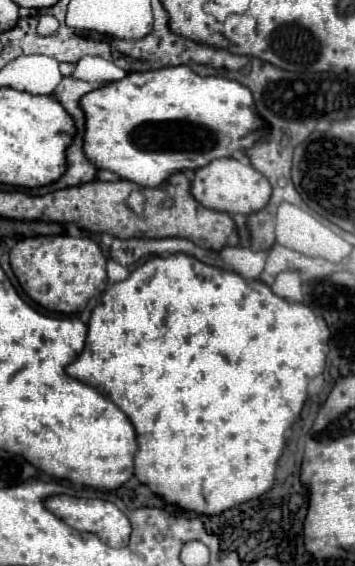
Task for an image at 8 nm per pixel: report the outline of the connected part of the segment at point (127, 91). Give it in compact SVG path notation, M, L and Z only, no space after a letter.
M178 65L178 67L164 67L158 71L146 71L146 73L130 73L120 81L108 83L102 89L90 91L86 93L86 97L82 97L80 101L84 113L86 113L86 135L84 135L84 153L86 157L100 169L108 169L118 173L122 179L134 181L142 187L158 187L162 185L162 181L166 181L166 177L170 177L170 173L178 173L178 171L186 171L186 169L200 169L206 167L210 161L220 159L220 157L232 157L232 153L242 151L244 145L240 143L240 139L252 135L252 133L266 133L268 125L266 121L262 121L262 117L258 117L258 113L254 111L254 97L250 93L250 89L246 89L242 83L232 81L232 79L224 79L224 77L202 77L198 73L194 73L190 67L186 65Z

